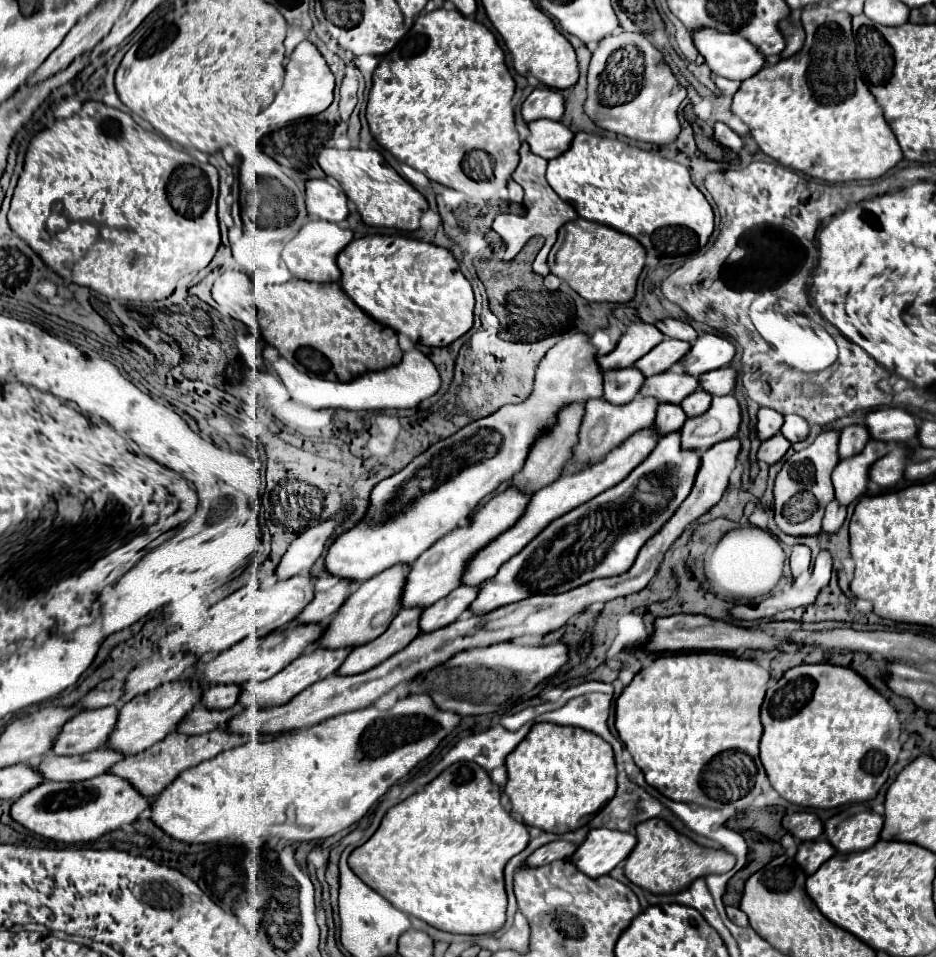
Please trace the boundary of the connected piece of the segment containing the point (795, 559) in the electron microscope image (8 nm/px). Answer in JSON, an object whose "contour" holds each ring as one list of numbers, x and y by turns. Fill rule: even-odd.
{"contour":[[793,545,793,553,791,553,791,571,793,571,793,577,797,579,803,569,809,569,807,565,811,565,811,549,807,545],[809,555,809,559,807,559]]}

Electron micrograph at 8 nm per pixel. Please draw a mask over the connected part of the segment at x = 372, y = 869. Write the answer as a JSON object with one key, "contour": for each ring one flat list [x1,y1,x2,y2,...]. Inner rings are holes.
{"contour":[[455,763,439,777,387,811,373,837,349,855,351,871,399,911,435,929,463,935,495,933,505,923,507,897,503,887,505,863,529,843,527,827,515,821,499,803,501,789,491,783,477,763]]}

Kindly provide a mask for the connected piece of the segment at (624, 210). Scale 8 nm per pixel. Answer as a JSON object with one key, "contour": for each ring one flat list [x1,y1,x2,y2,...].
{"contour":[[575,133,571,147,563,155,549,161,547,181,551,189,577,211,579,217,635,237,647,249,649,257,655,257,667,265,685,263,687,259,697,255,697,249,703,249,707,245,715,227,711,205,691,183,689,171,683,165,617,138]]}

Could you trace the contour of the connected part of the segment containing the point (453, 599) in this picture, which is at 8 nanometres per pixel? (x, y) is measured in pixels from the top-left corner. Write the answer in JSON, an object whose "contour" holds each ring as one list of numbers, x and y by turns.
{"contour":[[457,587,455,591,451,591,451,595,435,601,431,607,425,607,419,619,419,635,447,627,463,617,471,599,475,599,475,587]]}

